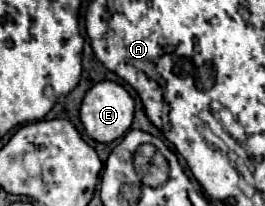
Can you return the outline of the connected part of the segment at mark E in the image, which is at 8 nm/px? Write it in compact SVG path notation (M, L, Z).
M99 82L83 98L81 122L97 142L113 142L125 136L135 114L135 100L117 82Z

